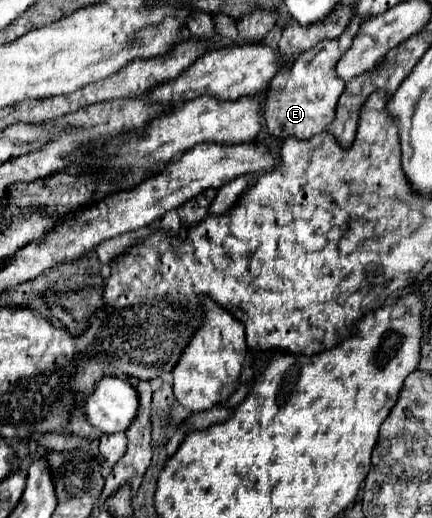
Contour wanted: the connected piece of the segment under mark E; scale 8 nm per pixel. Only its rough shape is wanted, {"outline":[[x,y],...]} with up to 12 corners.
{"outline":[[361,22],[319,42],[271,80],[269,134],[309,140],[335,118],[337,60]]}

